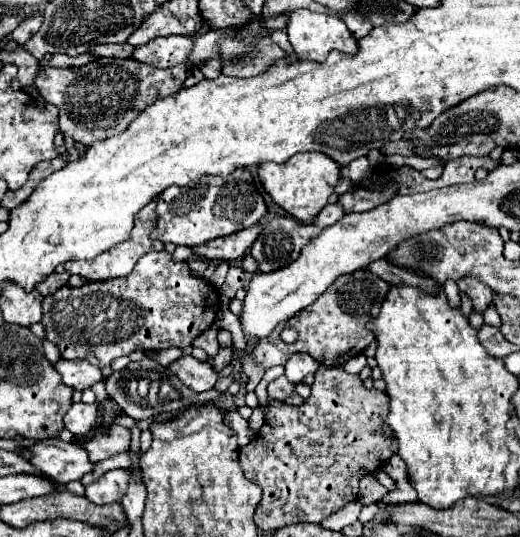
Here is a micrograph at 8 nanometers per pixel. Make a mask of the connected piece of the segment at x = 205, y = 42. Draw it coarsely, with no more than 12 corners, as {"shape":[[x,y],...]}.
{"shape":[[208,31],[194,41],[190,65],[218,57],[220,33]]}

